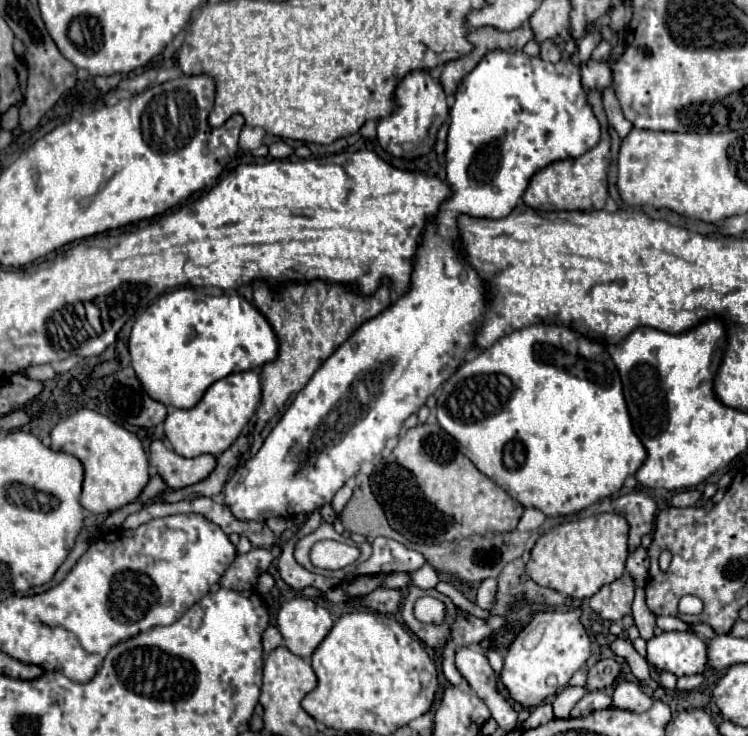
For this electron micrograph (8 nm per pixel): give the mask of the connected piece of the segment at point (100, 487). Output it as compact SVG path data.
M80 409L74 415L60 421L52 429L50 437L52 437L50 447L54 451L70 453L82 461L84 485L80 505L90 513L106 515L136 501L146 483L150 481L148 457L140 439L134 433L110 421L106 415L100 415L90 409Z

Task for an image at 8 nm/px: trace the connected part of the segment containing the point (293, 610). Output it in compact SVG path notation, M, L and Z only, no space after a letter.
M304 597L284 603L278 611L276 623L282 633L284 647L302 659L312 657L316 645L324 641L328 629L334 625L330 613L324 607Z

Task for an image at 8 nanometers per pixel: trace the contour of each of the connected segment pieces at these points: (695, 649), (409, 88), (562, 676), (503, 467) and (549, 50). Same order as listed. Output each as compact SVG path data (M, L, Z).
M662 631L658 637L652 637L648 641L648 663L652 663L656 671L664 669L676 677L700 675L708 669L708 645L700 635L692 631Z
M424 71L410 73L396 89L396 105L400 105L392 115L378 121L378 141L382 149L398 159L418 159L434 149L436 133L448 117L448 103L442 85Z
M576 611L570 613L536 613L520 631L504 657L500 681L510 697L522 707L536 707L566 687L572 675L590 657L590 637Z
M530 325L530 327L518 329L518 331L502 337L492 347L482 349L472 361L466 361L464 365L460 365L458 371L442 385L442 393L438 397L436 411L438 411L438 423L442 425L442 429L446 433L450 433L464 449L470 451L470 453L466 453L466 457L484 475L488 475L494 483L498 483L512 499L520 501L524 507L536 507L542 513L546 513L548 517L578 513L580 509L618 493L622 489L626 477L634 475L646 459L646 449L640 443L640 439L636 437L636 433L632 429L632 421L628 417L628 407L624 401L620 375L616 373L616 365L614 365L612 357L608 355L606 347L600 345L598 341L592 341L592 339L584 337L582 333L578 333L570 327L562 327L562 325Z
M545 41L540 45L540 57L551 63L557 63L561 59L561 53L553 41Z

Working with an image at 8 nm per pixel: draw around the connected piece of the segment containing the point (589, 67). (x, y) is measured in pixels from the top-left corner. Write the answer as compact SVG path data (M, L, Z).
M594 61L580 65L584 91L604 91L612 83L612 69L606 61Z

